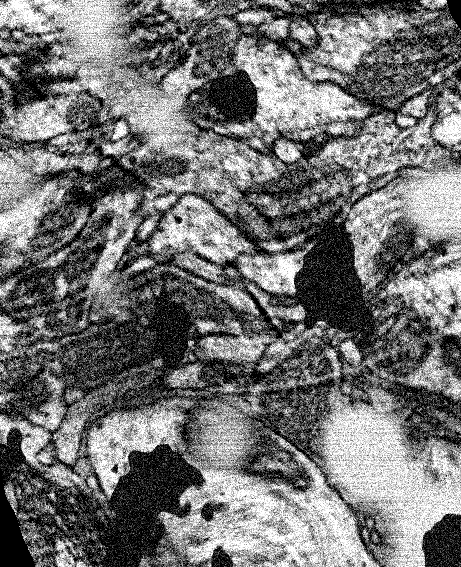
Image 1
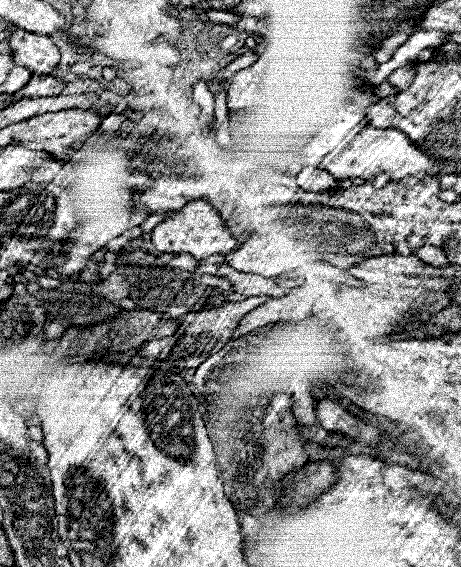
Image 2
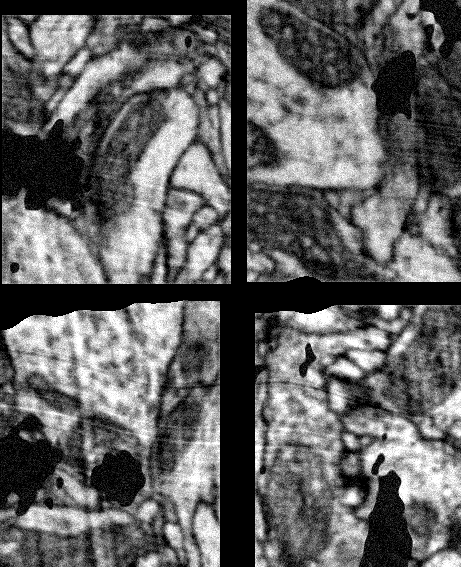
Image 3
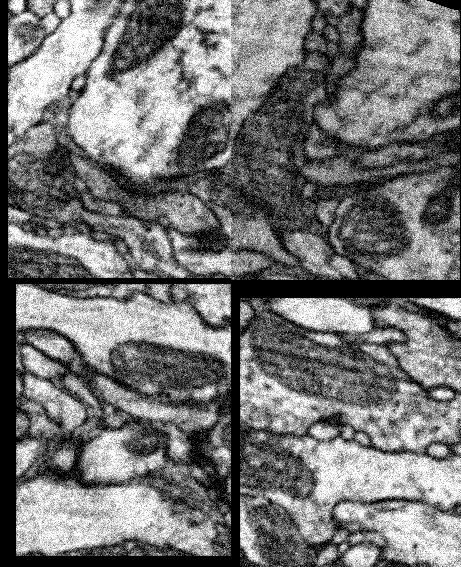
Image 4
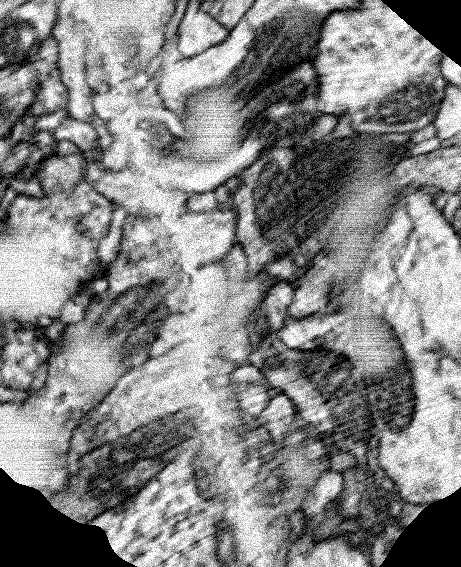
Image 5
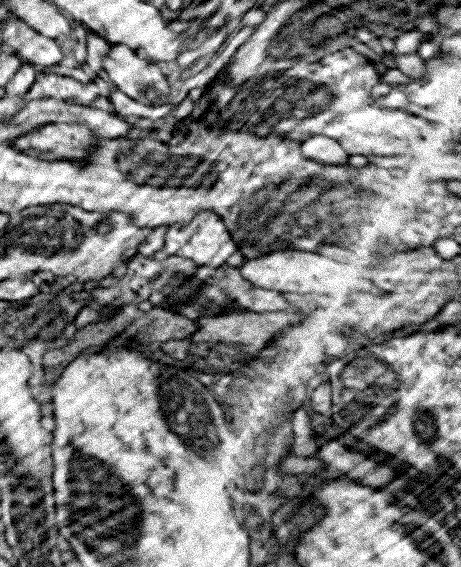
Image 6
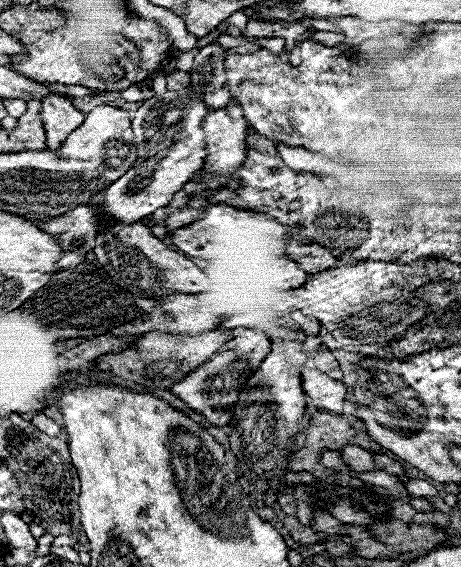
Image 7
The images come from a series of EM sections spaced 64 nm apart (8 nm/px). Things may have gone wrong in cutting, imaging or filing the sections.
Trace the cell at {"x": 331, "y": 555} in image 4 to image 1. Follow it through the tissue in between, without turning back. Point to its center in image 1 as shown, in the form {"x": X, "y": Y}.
{"x": 257, "y": 18}

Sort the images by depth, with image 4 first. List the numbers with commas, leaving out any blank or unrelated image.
4, 6, 2, 1, 3, 5, 7

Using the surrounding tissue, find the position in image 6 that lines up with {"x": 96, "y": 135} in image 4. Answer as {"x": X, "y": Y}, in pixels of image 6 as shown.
{"x": 79, "y": 376}

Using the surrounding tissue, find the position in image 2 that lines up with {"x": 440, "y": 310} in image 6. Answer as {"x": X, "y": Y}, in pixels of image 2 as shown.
{"x": 428, "y": 313}

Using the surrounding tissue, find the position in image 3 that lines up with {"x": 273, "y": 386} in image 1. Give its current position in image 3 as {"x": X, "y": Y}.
{"x": 372, "y": 0}

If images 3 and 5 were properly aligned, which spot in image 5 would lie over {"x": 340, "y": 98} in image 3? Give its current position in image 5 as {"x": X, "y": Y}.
{"x": 391, "y": 303}

